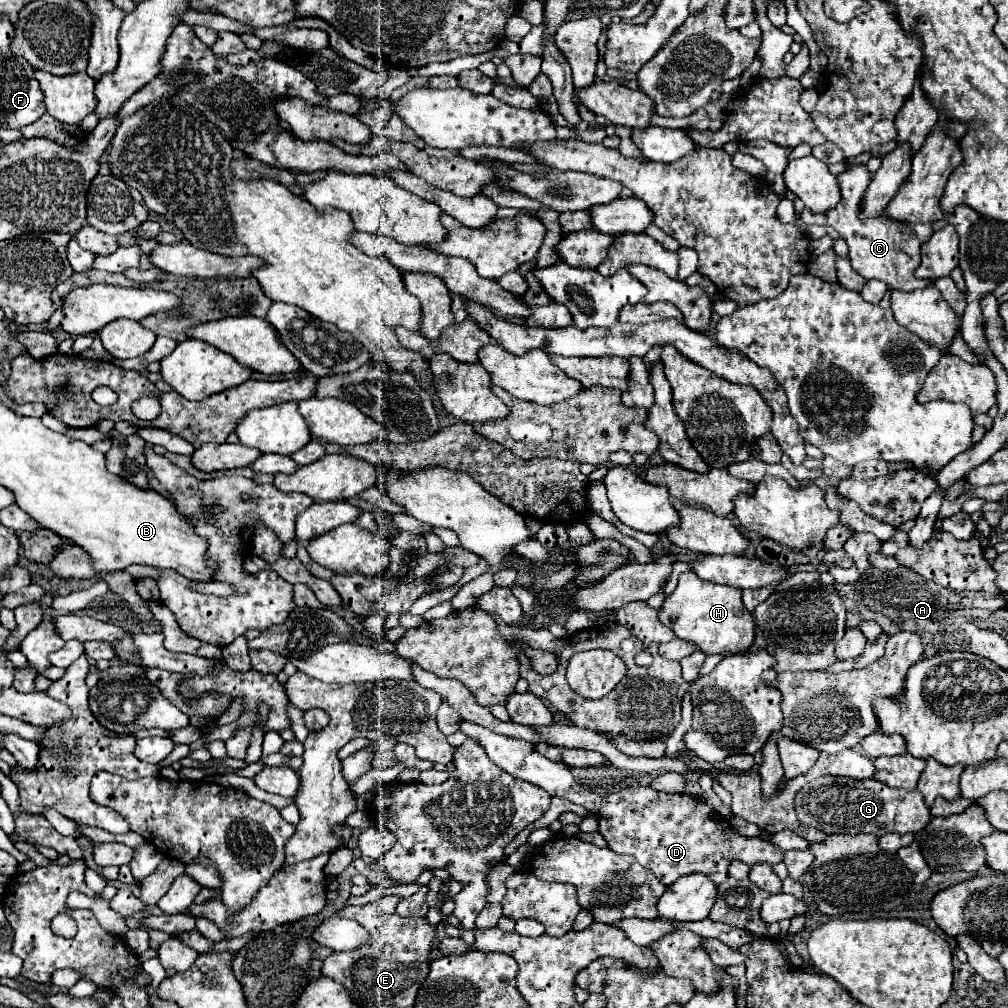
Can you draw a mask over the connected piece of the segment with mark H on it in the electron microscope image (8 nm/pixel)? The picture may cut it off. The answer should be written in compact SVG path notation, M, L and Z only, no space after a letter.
M689 570L679 576L677 588L663 602L659 620L673 628L679 638L693 642L703 654L741 654L747 652L755 640L755 620L741 602L741 590L711 584Z

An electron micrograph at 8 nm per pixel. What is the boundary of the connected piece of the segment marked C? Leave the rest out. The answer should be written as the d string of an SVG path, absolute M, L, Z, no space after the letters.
M863 164L859 166L849 166L847 172L839 174L839 186L841 186L841 202L837 208L833 208L827 214L827 224L839 232L839 236L847 242L849 246L849 260L853 270L857 270L865 280L881 280L885 282L891 290L917 290L917 288L927 288L933 284L933 280L919 280L915 278L915 270L919 266L919 248L917 240L913 236L903 234L899 224L889 224L885 220L885 214L881 220L859 220L859 202L865 194L865 188L871 180L871 174Z

